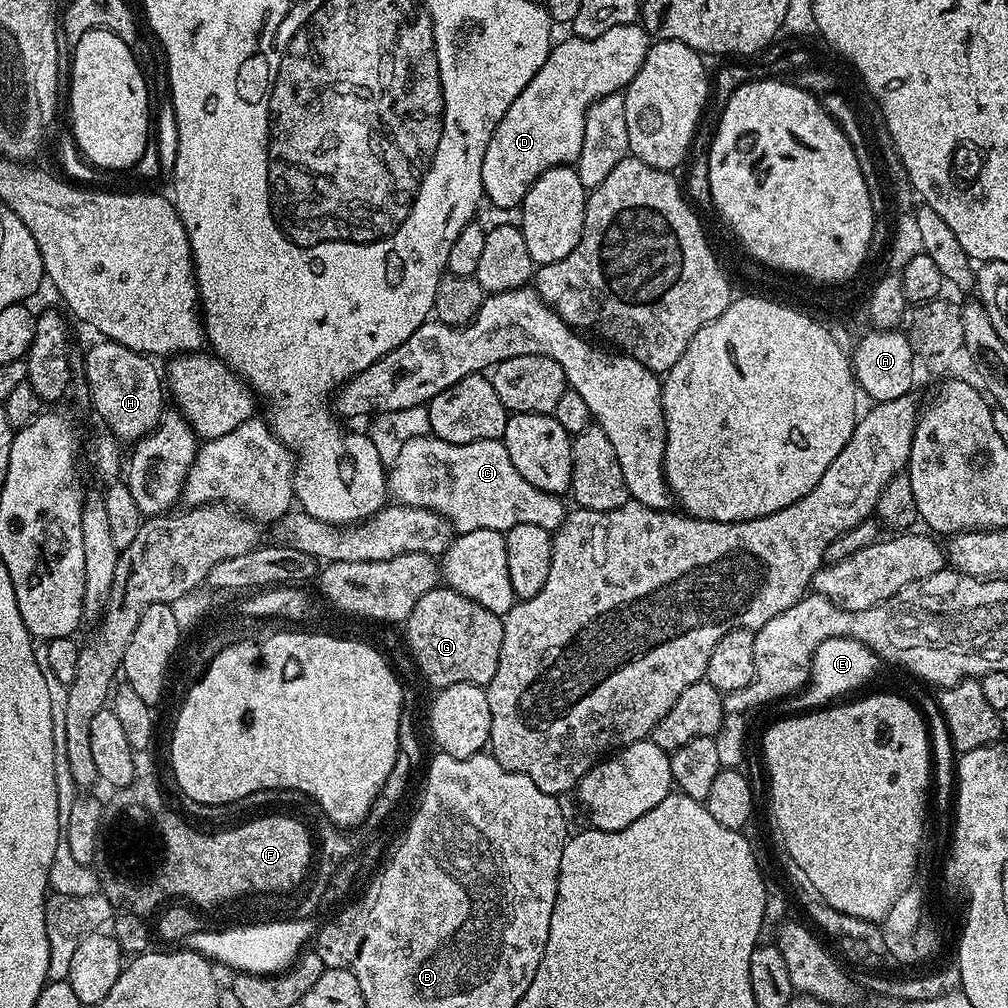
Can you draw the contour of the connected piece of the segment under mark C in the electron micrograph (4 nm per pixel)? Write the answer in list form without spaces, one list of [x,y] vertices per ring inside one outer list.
[[[427,435],[410,438],[398,454],[398,458],[387,469],[388,496],[397,504],[410,508],[425,508],[435,512],[451,524],[457,533],[470,530],[498,530],[507,534],[519,524],[537,524],[549,530],[555,530],[564,522],[566,507],[560,496],[538,490],[514,470],[510,454],[503,440],[483,440],[482,442],[442,442],[437,436]]]

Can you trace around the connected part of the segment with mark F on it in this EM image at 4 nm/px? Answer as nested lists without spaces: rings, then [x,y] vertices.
[[[133,780],[136,788],[119,789],[124,794],[124,800],[136,800],[136,804],[140,804],[140,808],[144,808],[144,812],[152,812],[152,820],[156,820],[156,828],[160,828],[160,832],[164,832],[164,840],[168,840],[168,860],[164,860],[164,872],[160,872],[160,892],[175,892],[181,901],[187,902],[192,906],[201,904],[204,908],[216,908],[219,904],[228,904],[231,900],[240,900],[243,896],[268,896],[271,892],[292,892],[304,880],[304,875],[308,872],[308,867],[314,864],[314,836],[308,833],[308,828],[300,820],[295,820],[292,816],[260,816],[257,820],[253,818],[245,819],[240,822],[237,828],[228,828],[225,832],[199,832],[192,824],[187,824],[182,817],[179,816],[177,809],[169,804],[164,808],[165,804],[160,804],[161,796],[165,795],[165,789],[162,787],[161,781],[155,784],[138,784]]]

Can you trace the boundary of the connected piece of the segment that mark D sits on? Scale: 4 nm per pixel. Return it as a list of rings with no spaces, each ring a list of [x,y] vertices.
[[[639,22],[614,26],[593,40],[574,35],[567,39],[561,44],[560,41],[553,43],[546,62],[542,62],[538,74],[526,82],[526,90],[510,102],[510,110],[502,114],[502,122],[498,122],[490,146],[486,146],[486,158],[482,158],[482,186],[489,204],[519,208],[532,183],[546,174],[546,170],[575,165],[578,154],[582,154],[582,134],[586,130],[586,114],[592,109],[592,103],[607,95],[623,93],[634,74],[638,74],[650,47],[648,32]]]

